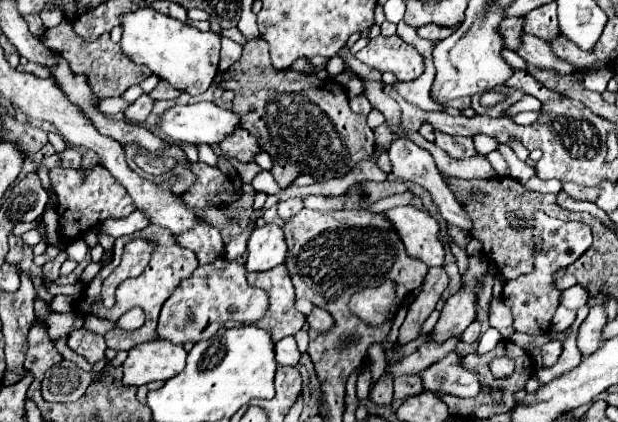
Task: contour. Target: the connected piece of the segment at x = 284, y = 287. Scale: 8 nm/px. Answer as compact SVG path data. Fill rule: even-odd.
M283 263L271 271L249 273L247 281L253 287L265 289L269 295L269 313L255 325L269 331L269 335L275 343L287 335L297 333L303 327L305 315L295 309L293 283L291 283L287 267Z

